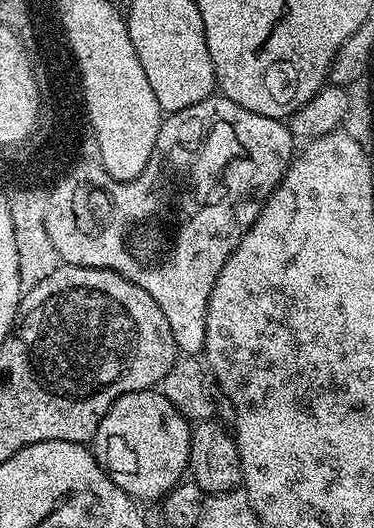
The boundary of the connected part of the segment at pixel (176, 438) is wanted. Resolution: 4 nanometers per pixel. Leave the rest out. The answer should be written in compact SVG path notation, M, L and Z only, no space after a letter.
M161 393L154 396L155 402L150 403L114 402L92 440L92 454L99 467L135 501L161 500L183 482L189 465L191 424L178 415L168 398Z

